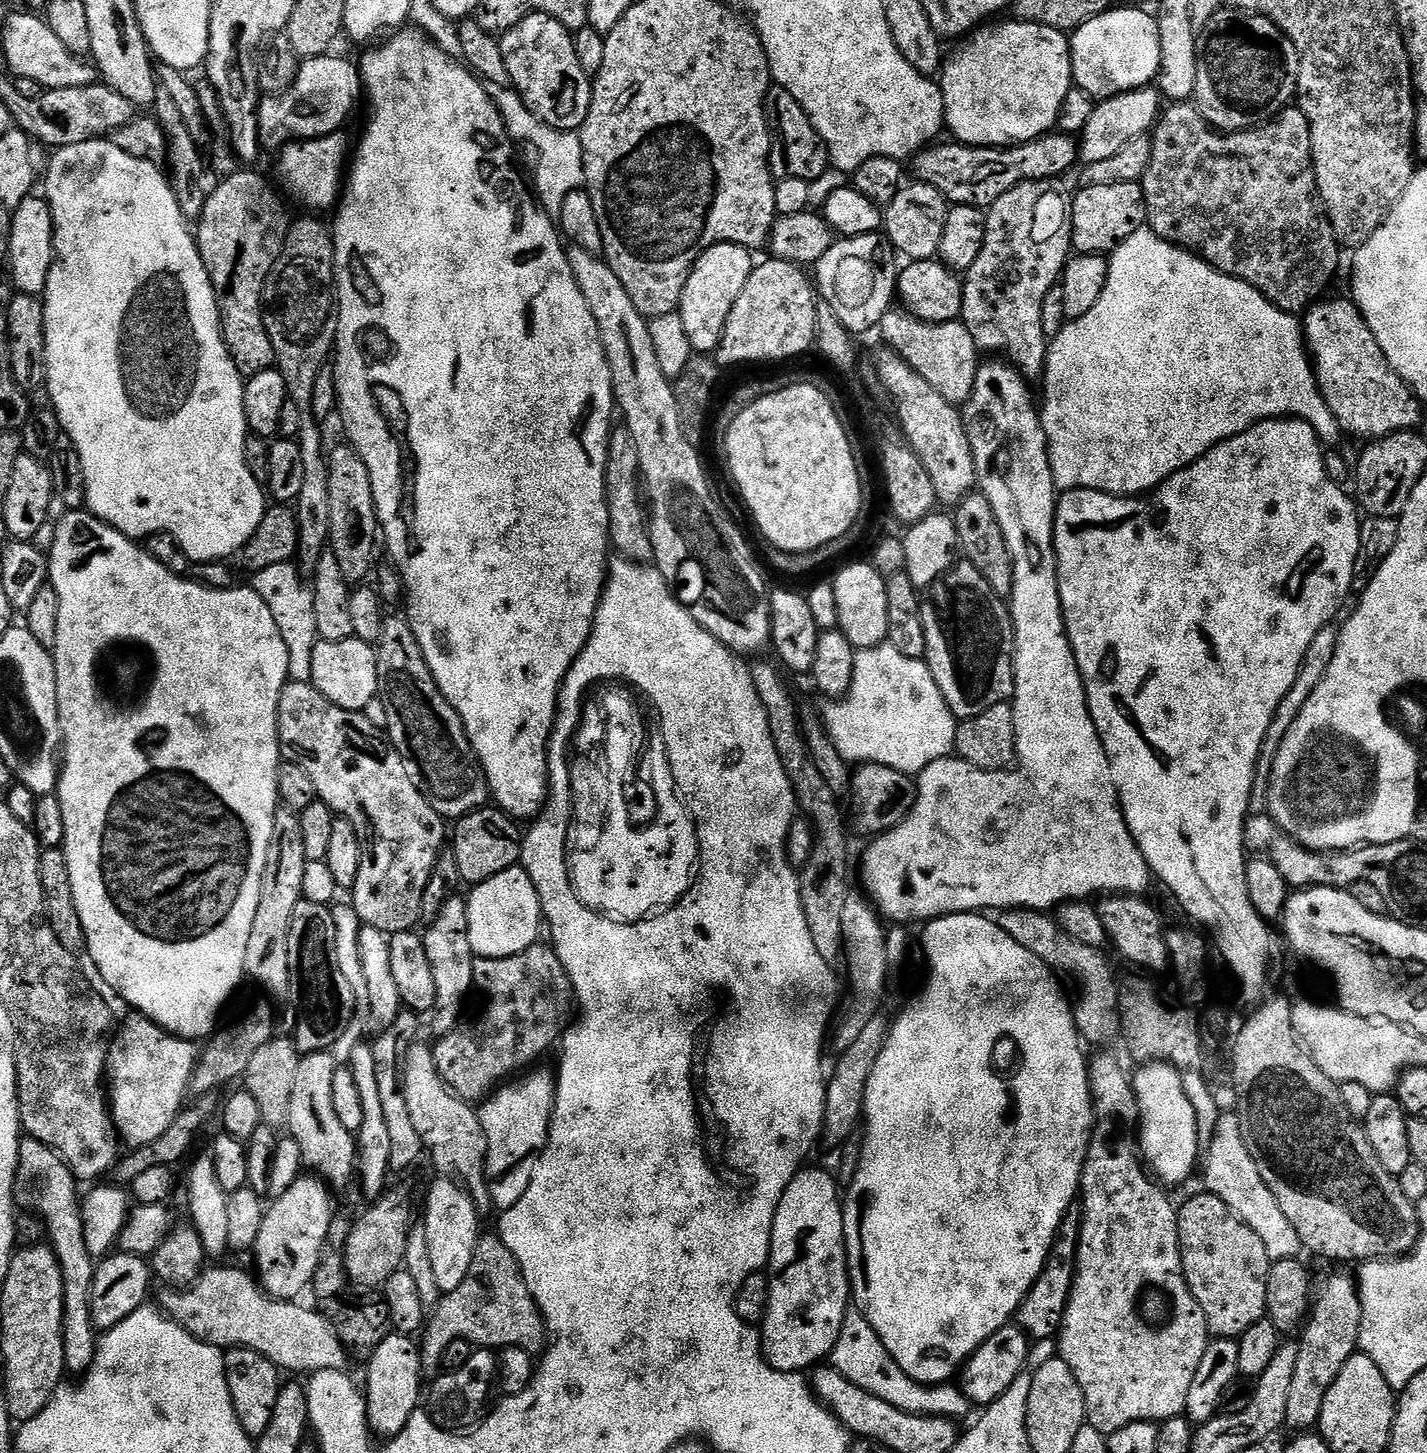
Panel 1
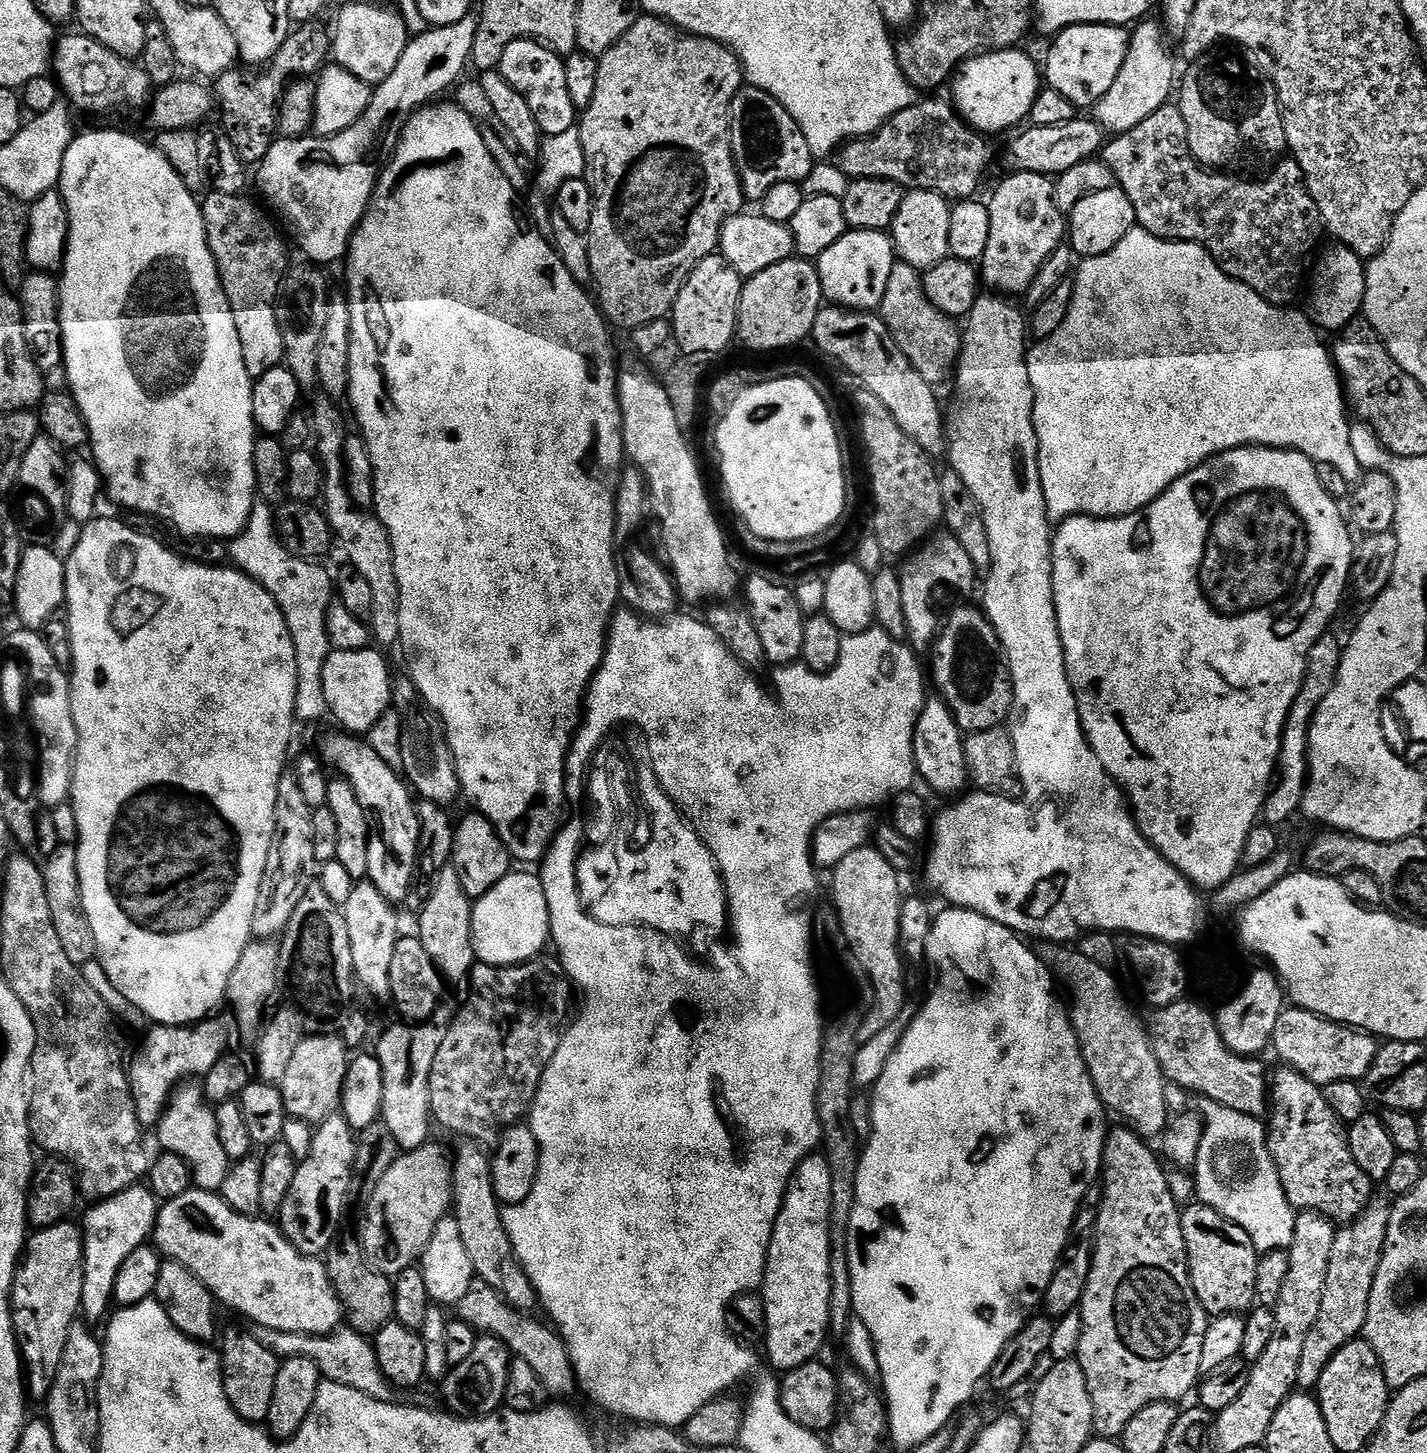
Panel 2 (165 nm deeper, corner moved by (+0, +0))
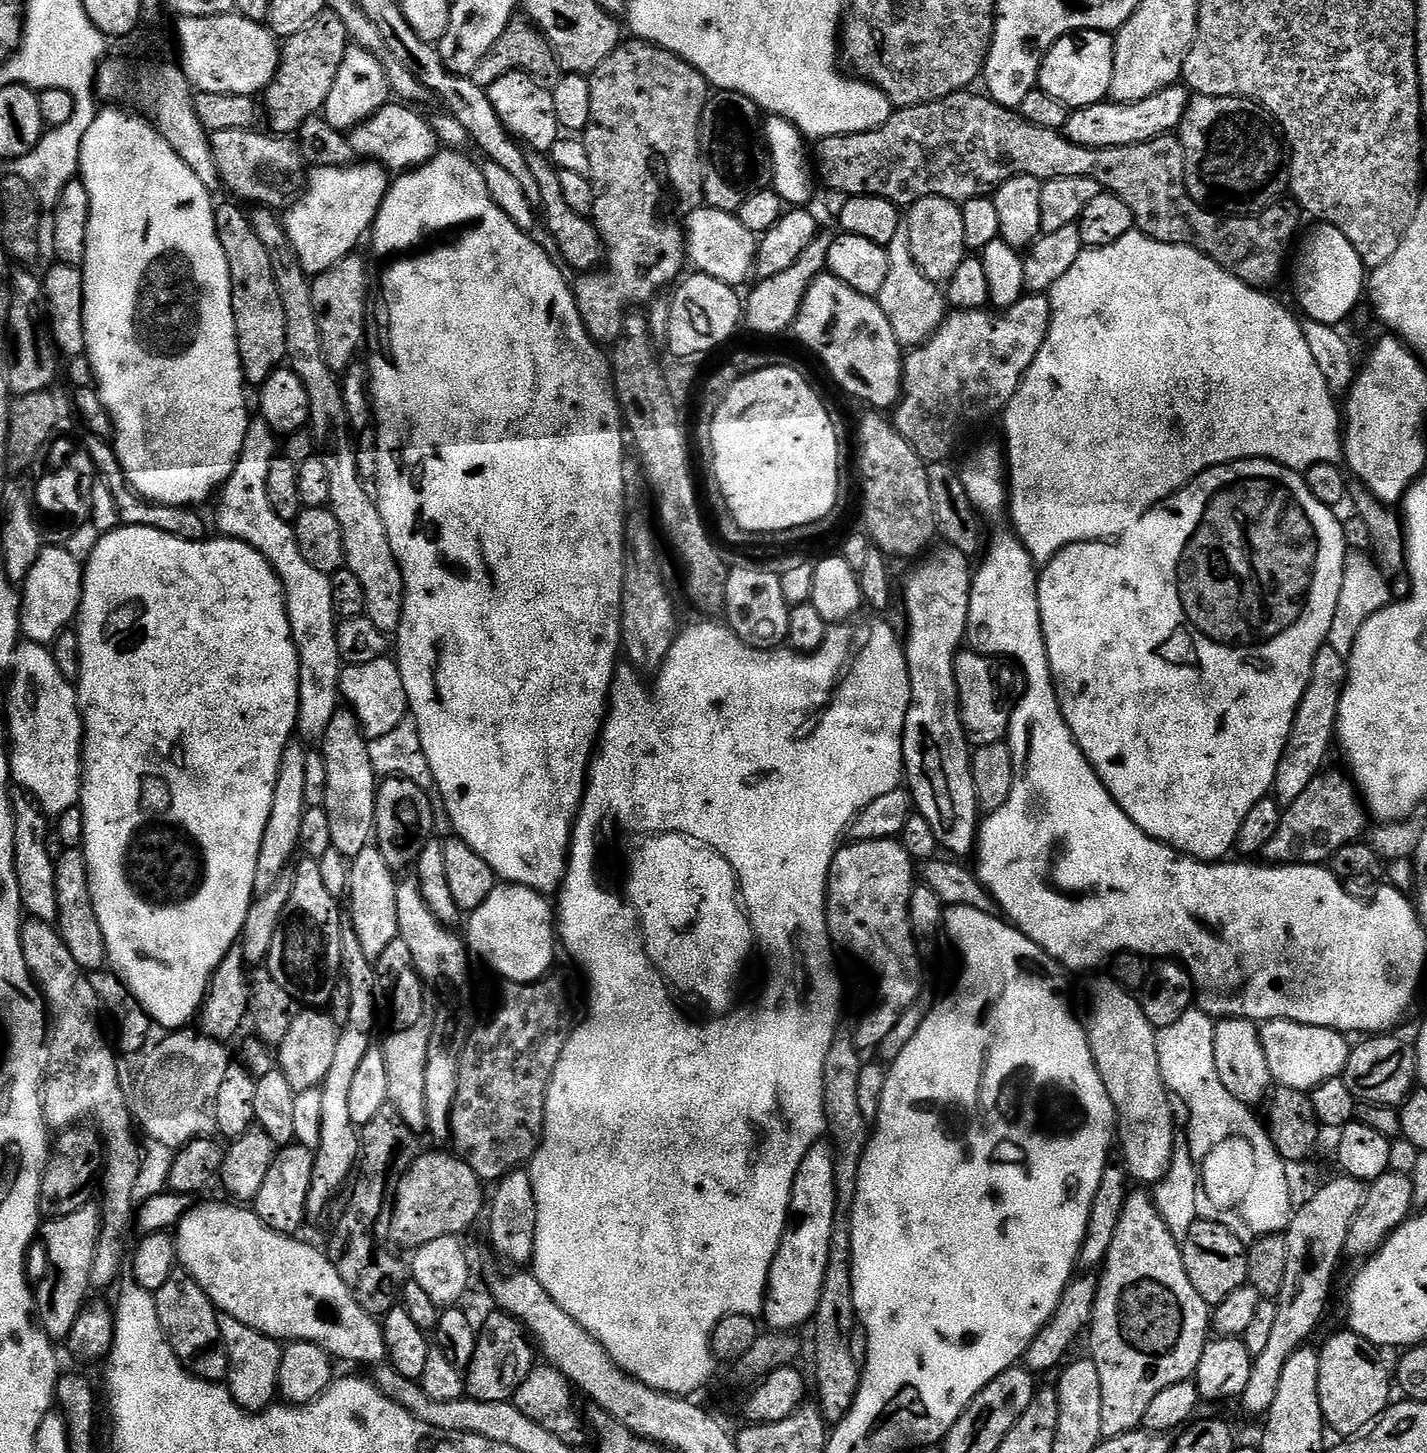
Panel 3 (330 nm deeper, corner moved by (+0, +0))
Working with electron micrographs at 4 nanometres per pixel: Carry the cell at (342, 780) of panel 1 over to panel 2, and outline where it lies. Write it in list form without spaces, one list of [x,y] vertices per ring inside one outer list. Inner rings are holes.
[[[356,734],[339,735],[325,738],[322,759],[329,769],[337,768],[340,771],[337,773],[347,780],[354,794],[358,794],[360,805],[368,811],[368,819],[373,827],[374,858],[368,867],[367,879],[389,904],[400,906],[412,888],[412,875],[415,877],[418,872],[420,819],[416,813],[417,801],[401,773],[387,765],[374,752],[367,739]]]

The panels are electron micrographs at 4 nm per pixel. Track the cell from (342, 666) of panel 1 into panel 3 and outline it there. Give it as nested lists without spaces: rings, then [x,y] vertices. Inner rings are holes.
[[[392,658],[347,665],[340,674],[340,695],[343,703],[360,720],[369,741],[390,733],[410,712],[400,665]]]

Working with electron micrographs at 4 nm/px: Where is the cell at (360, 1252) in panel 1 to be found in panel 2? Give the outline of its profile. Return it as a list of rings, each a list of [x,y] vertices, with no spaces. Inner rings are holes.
[[[429,1142],[414,1151],[401,1153],[383,1172],[374,1186],[366,1206],[366,1214],[358,1233],[361,1248],[369,1266],[376,1273],[394,1278],[406,1268],[413,1267],[424,1255],[437,1224],[452,1212],[452,1166],[450,1152],[440,1144]]]

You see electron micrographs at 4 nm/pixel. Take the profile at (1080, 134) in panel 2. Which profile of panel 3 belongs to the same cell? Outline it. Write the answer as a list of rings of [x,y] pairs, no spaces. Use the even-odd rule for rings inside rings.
[[[1187,87],[1164,88],[1158,94],[1137,104],[1113,104],[1101,102],[1075,109],[1062,129],[1068,141],[1087,148],[1130,146],[1175,133],[1188,109],[1190,92]]]

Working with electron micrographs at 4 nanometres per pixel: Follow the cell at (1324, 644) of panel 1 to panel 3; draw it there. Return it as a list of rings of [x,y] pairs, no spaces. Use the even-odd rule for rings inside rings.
[[[1320,648],[1310,670],[1306,694],[1302,694],[1302,702],[1296,711],[1288,745],[1276,771],[1274,796],[1281,805],[1287,806],[1294,798],[1298,798],[1298,794],[1302,794],[1302,790],[1306,790],[1306,786],[1310,786],[1310,782],[1325,767],[1324,759],[1328,756],[1328,747],[1333,747],[1334,744],[1336,719],[1346,681],[1348,666],[1345,657],[1340,656],[1333,648]]]

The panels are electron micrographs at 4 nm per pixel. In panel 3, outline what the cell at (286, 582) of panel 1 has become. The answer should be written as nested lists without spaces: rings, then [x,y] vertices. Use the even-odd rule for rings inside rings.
[[[259,418],[249,419],[246,442],[234,466],[234,474],[230,474],[215,501],[216,528],[221,537],[241,540],[258,550],[258,554],[262,554],[262,558],[270,562],[284,587],[284,601],[300,667],[296,732],[301,741],[319,742],[326,734],[326,726],[330,726],[330,718],[334,718],[342,704],[342,661],[336,641],[338,617],[334,610],[334,598],[330,594],[331,575],[314,570],[314,566],[310,566],[310,562],[302,558],[295,527],[289,521],[278,518],[278,514],[274,514],[274,506],[270,506],[270,498],[266,494],[266,473],[270,470],[270,462],[277,455],[278,440],[268,423]]]

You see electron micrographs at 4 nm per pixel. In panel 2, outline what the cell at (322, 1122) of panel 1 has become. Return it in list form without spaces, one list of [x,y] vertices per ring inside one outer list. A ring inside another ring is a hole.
[[[312,1036],[294,1050],[284,1079],[279,1084],[283,1102],[289,1117],[315,1126],[335,1115],[342,1104],[345,1076],[348,1073],[350,1056],[341,1037]]]

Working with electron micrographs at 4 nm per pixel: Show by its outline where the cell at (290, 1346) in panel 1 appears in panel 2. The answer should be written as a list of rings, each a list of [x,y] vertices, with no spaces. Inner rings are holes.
[[[257,1327],[254,1334],[275,1356],[286,1360],[310,1358],[310,1362],[318,1366],[323,1379],[333,1380],[342,1386],[350,1386],[370,1398],[378,1398],[378,1402],[397,1403],[398,1390],[388,1381],[386,1374],[382,1374],[382,1366],[378,1366],[375,1343],[369,1337],[363,1336],[361,1332],[337,1330],[328,1333],[327,1336],[311,1336]]]

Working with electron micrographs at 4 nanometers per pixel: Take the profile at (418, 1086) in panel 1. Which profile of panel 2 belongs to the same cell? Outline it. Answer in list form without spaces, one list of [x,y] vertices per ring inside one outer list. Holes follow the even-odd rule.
[[[464,1142],[461,1145],[454,1152],[452,1166],[452,1212],[458,1222],[458,1230],[462,1233],[466,1254],[470,1254],[475,1279],[494,1289],[511,1308],[525,1314],[531,1313],[531,1308],[537,1307],[538,1297],[506,1234],[502,1205],[492,1181],[489,1153],[484,1153],[487,1151],[475,1142]]]

